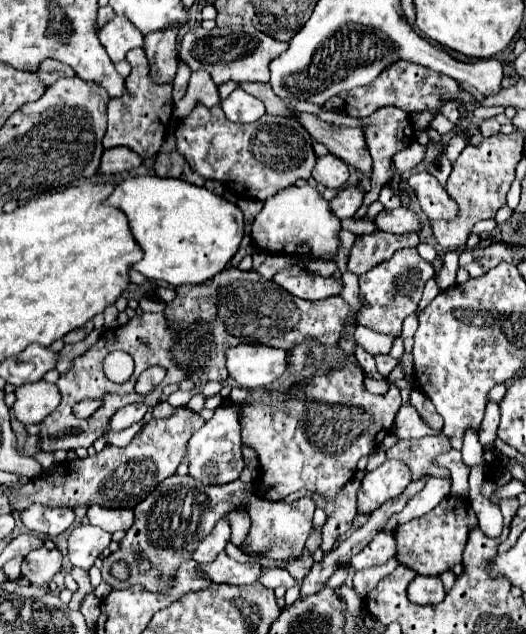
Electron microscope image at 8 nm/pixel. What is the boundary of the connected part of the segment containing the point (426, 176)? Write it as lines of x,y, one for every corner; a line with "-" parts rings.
428,143
426,156
412,169
408,186
414,190
422,210
430,220
450,220
450,218
458,218
458,204
448,198
446,190
438,184
438,180
430,172
424,172
426,166
438,156
439,152
434,144

